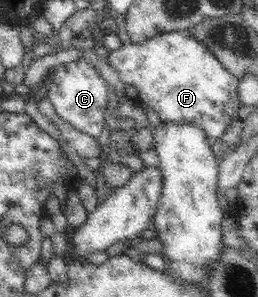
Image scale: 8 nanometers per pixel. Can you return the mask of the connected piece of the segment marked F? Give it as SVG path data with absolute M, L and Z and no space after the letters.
M188 31L160 34L144 43L131 43L108 53L108 61L118 71L122 82L134 86L139 92L139 100L155 110L163 123L196 123L214 141L220 140L226 126L237 118L238 106L241 105L238 98L238 79L222 67L205 44L195 40Z

